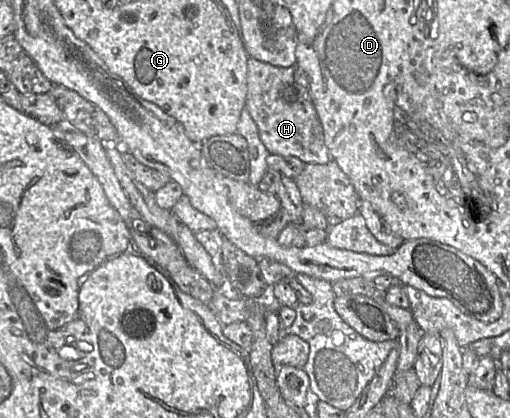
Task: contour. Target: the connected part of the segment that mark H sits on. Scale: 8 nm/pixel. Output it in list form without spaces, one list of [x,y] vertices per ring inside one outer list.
[[[250,56],[248,57],[248,60],[247,60],[247,67],[248,67],[247,95],[246,95],[246,101],[245,101],[245,109],[248,110],[252,119],[256,123],[258,127],[259,137],[261,141],[263,142],[263,144],[265,145],[265,147],[267,148],[268,152],[270,154],[281,155],[281,156],[295,156],[299,158],[301,161],[303,161],[304,163],[325,164],[330,162],[332,160],[332,157],[329,153],[328,147],[325,144],[323,126],[317,115],[312,99],[310,97],[309,83],[304,72],[297,66],[296,63],[290,67],[278,67],[266,62],[262,62]]]

